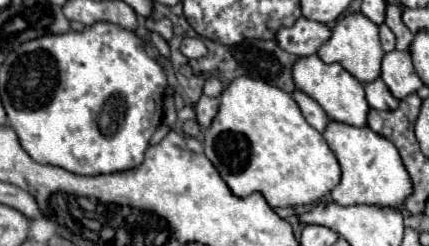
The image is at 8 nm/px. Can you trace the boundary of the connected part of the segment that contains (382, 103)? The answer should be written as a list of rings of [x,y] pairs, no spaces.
[[[377,77],[371,83],[365,83],[363,87],[365,87],[369,107],[373,107],[373,109],[395,109],[399,105],[399,101],[389,93],[389,89],[381,77]]]

